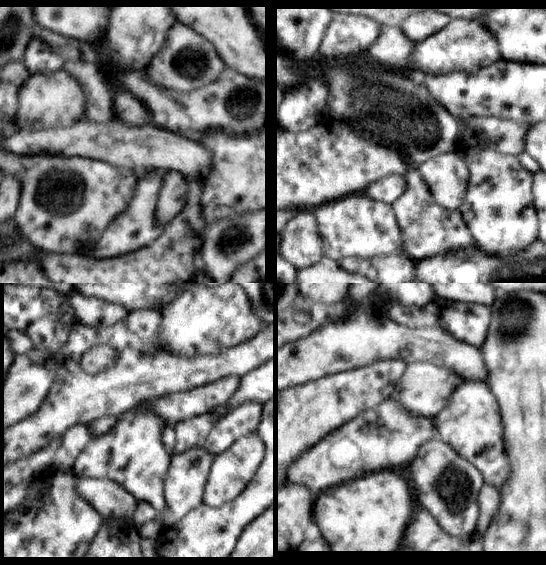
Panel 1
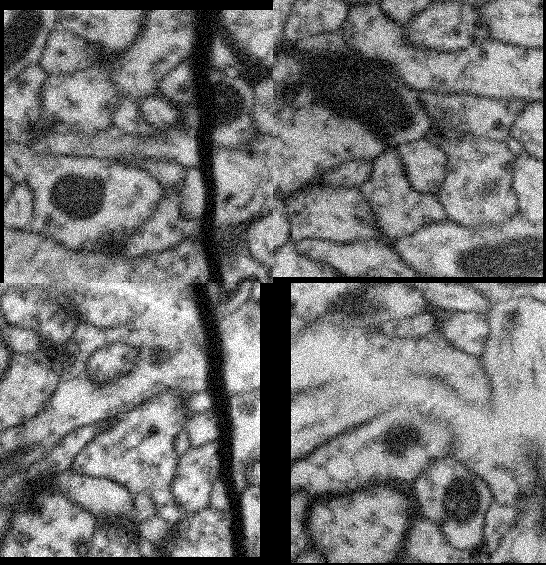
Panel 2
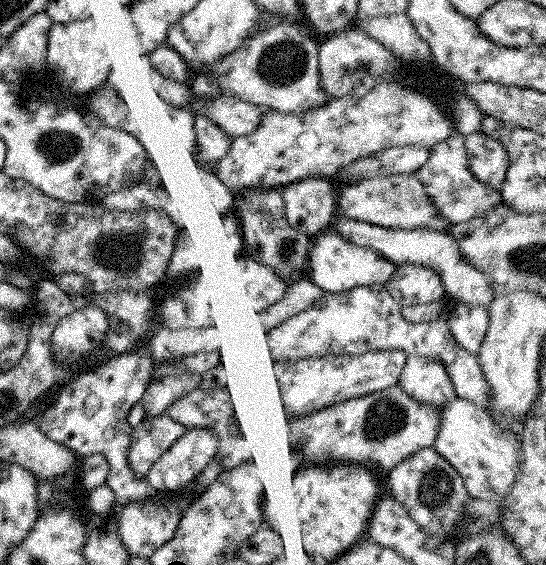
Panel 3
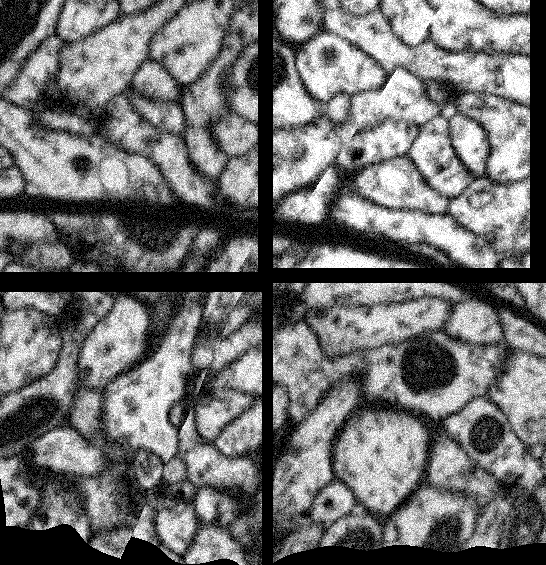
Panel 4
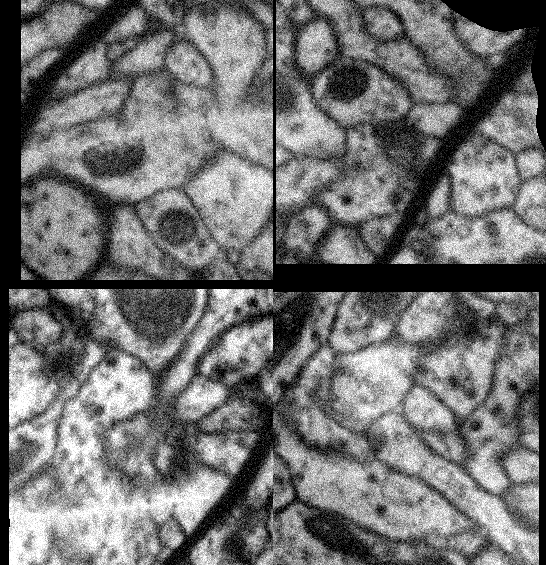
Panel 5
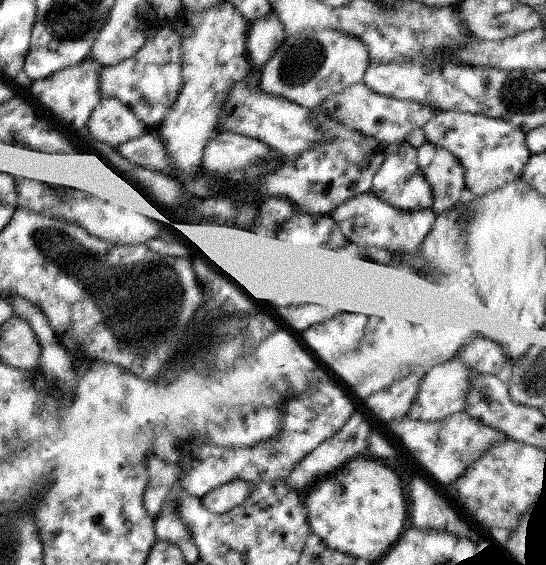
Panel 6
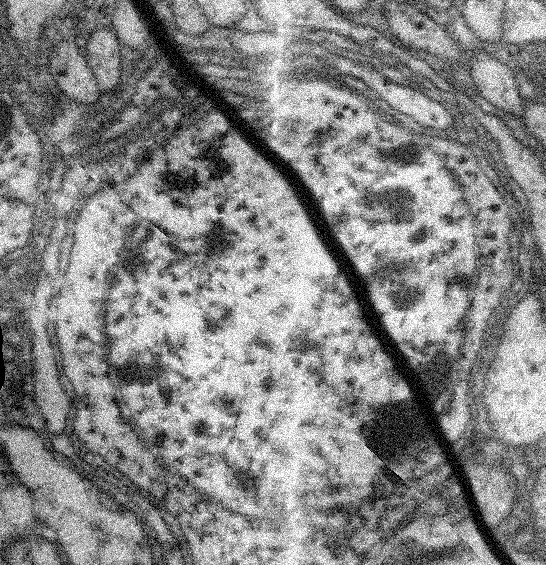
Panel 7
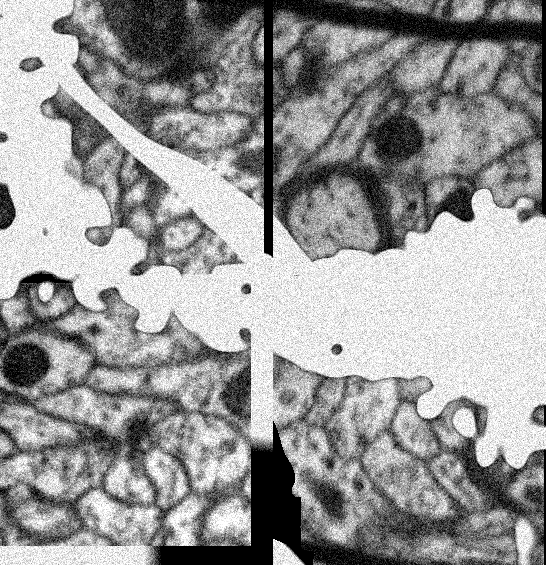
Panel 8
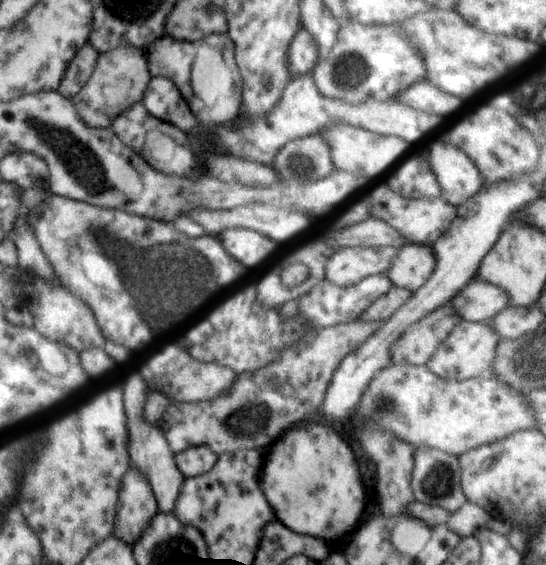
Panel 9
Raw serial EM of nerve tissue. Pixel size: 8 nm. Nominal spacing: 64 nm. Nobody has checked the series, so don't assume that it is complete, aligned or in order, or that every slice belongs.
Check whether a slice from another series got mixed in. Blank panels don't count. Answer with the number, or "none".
7

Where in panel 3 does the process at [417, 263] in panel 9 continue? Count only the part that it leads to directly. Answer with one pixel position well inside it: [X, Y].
[411, 286]

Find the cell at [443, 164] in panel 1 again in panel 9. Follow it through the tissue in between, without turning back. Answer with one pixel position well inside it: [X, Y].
[458, 178]

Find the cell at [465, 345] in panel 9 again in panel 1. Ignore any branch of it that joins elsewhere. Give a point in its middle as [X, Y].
[424, 390]

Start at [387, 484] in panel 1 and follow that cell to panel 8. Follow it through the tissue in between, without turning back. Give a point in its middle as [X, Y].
[331, 227]

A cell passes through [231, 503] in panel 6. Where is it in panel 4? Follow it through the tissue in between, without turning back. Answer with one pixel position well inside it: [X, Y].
[252, 428]

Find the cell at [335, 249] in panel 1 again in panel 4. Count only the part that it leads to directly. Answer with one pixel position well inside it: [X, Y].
[398, 184]

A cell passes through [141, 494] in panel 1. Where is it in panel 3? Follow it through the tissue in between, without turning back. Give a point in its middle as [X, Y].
[120, 385]

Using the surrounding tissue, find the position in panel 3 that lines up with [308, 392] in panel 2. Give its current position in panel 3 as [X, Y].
[320, 363]

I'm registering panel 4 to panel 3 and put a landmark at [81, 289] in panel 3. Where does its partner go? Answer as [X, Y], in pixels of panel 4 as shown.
[115, 264]

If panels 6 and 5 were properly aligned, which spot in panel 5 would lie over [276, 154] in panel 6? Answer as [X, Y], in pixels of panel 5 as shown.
[316, 167]

